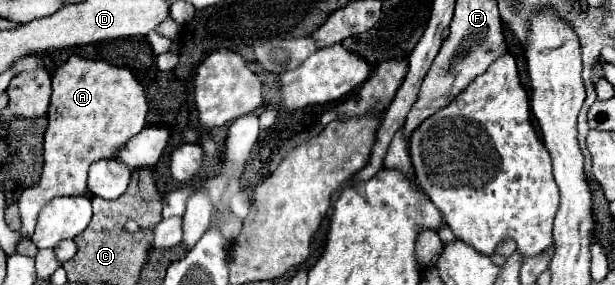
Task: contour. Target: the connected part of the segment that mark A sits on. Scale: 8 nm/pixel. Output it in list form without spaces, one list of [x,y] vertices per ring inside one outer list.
[[[70,56],[52,74],[52,100],[48,108],[48,128],[44,134],[44,168],[40,182],[24,190],[18,200],[22,214],[22,238],[34,234],[40,210],[58,196],[78,196],[86,192],[86,172],[100,158],[114,158],[114,152],[132,140],[144,126],[148,100],[142,84],[128,68],[118,68],[102,60]]]

